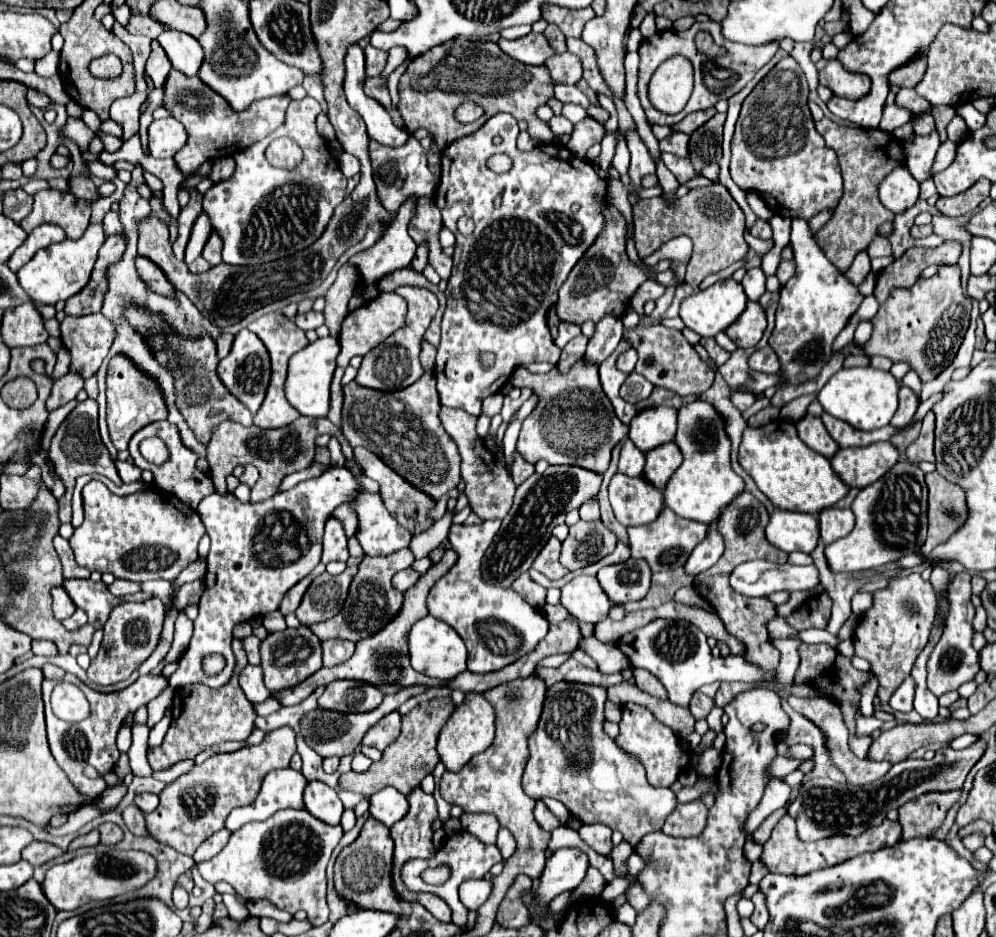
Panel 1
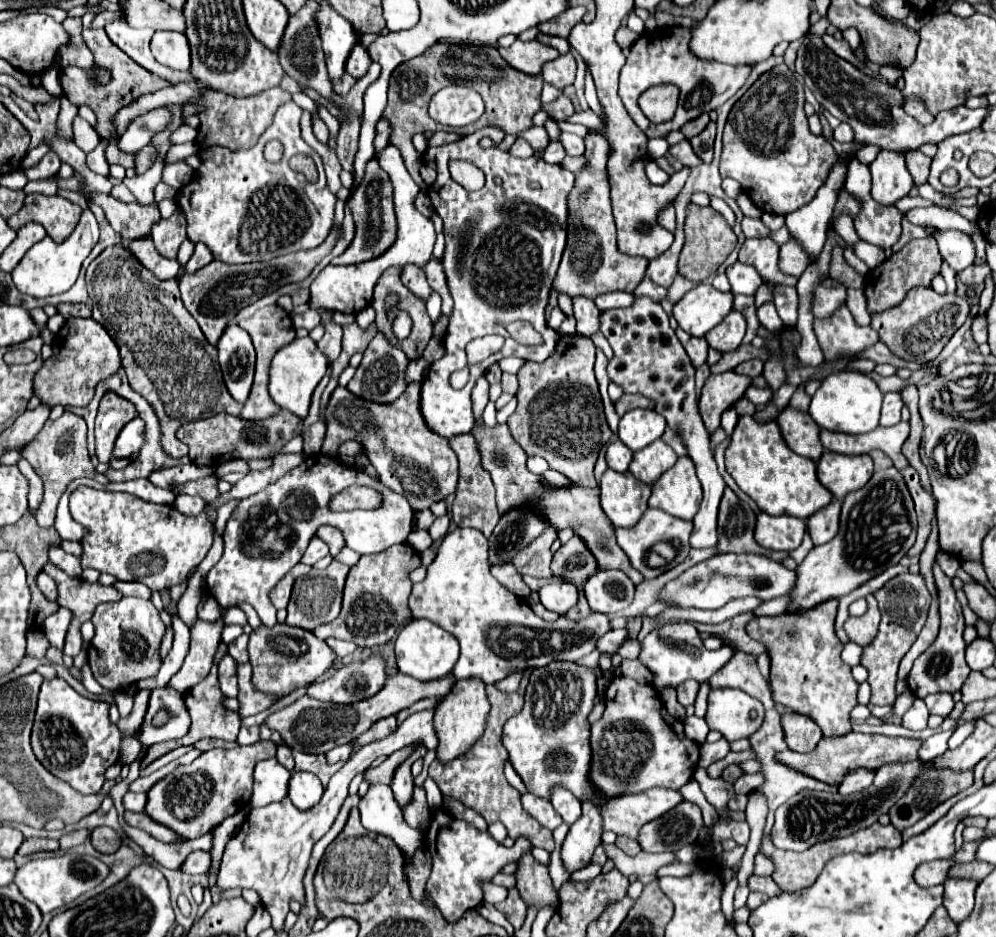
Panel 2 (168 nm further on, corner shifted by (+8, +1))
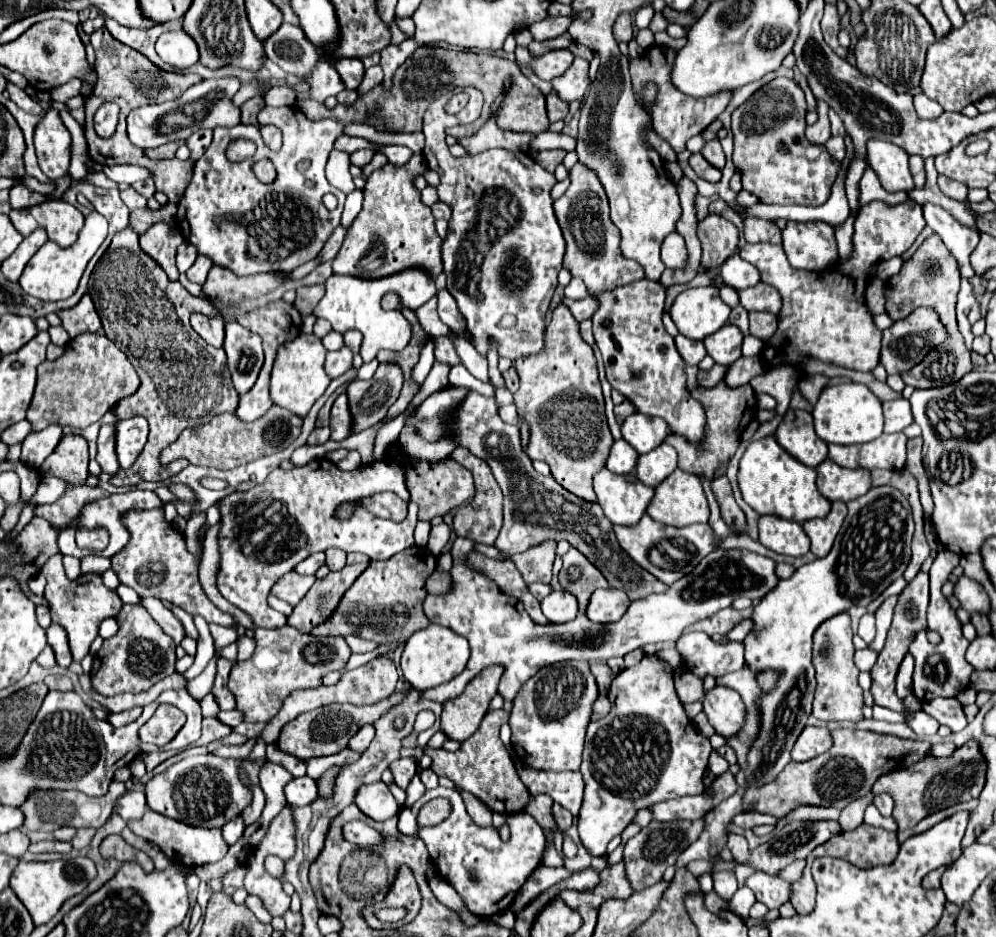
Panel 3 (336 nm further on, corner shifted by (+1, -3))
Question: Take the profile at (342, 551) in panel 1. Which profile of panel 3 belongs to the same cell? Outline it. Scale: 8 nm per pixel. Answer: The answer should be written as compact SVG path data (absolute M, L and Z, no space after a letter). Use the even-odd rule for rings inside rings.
M313 553L313 555L309 555L307 559L303 559L303 561L295 567L295 571L301 573L301 575L315 575L315 571L317 571L321 565L325 565L325 553Z

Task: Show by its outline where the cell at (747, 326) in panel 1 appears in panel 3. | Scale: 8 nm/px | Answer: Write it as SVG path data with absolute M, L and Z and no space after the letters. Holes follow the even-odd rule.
M725 325L717 333L703 339L707 355L719 365L731 365L741 357L743 335L735 325Z

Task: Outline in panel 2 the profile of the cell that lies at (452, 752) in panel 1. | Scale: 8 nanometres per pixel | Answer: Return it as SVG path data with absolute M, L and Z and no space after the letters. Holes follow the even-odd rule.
M462 679L454 685L454 689L440 699L440 705L434 715L434 731L438 737L436 759L438 761L452 761L458 755L466 753L478 737L482 737L486 729L486 717L490 715L490 701L484 691L484 683L480 679Z

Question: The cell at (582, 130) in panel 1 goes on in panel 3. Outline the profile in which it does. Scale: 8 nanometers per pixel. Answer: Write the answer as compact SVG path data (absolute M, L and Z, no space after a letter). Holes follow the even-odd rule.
M575 163L569 171L571 185L563 193L561 199L553 203L555 217L561 223L563 237L567 243L563 265L571 271L573 277L581 277L589 289L589 293L597 295L601 291L609 291L619 285L627 285L645 277L641 265L631 259L625 259L619 251L619 229L609 219L609 203L607 195L597 179L597 175L581 163Z

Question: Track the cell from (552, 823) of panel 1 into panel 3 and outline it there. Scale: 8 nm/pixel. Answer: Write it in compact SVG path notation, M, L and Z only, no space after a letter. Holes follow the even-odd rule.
M555 805L555 821L557 821L557 825L563 829L563 831L567 831L569 827L571 827L571 821L573 821L573 815L565 809L565 807L561 807L561 805Z

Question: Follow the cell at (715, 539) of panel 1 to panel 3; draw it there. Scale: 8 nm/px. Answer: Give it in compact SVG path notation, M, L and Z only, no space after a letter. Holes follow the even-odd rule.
M641 279L609 293L595 295L599 309L593 313L593 337L603 355L607 381L625 399L629 399L637 411L653 417L661 417L669 423L673 433L685 435L693 443L701 443L705 431L705 411L685 387L685 361L675 349L673 337L663 327L665 289L657 281Z

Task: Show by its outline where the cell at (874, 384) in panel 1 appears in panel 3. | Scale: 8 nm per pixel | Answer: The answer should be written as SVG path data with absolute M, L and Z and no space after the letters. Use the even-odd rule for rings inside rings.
M843 383L843 385L825 387L811 415L813 415L815 433L825 443L861 445L877 439L883 433L881 401L861 383Z

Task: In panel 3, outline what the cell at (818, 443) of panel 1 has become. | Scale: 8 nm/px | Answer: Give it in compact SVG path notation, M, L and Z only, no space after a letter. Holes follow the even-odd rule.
M789 409L775 431L775 439L789 455L807 467L817 467L827 459L827 445L815 437L813 417L807 411Z

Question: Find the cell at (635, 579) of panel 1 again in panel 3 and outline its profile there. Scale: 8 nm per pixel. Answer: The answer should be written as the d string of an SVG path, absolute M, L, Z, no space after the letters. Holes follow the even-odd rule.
M597 589L589 599L585 615L593 623L613 623L625 615L627 607L629 607L629 599L623 591Z

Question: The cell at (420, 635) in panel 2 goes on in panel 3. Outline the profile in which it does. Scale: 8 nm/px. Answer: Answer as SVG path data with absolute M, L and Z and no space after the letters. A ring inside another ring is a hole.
M429 625L427 629L421 629L421 633L413 633L413 637L409 637L401 655L401 669L413 689L427 691L457 677L465 669L467 659L469 643L461 635L439 625Z

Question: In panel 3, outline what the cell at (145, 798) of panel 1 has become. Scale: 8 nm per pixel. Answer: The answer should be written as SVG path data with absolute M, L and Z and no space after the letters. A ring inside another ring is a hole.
M127 791L117 801L117 813L125 821L129 821L129 819L141 819L145 811L147 811L147 801L145 801L145 793L141 793L141 791Z

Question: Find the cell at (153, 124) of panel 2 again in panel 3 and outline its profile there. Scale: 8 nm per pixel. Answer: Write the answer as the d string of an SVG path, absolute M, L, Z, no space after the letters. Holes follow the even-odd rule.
M221 77L221 79L205 79L191 89L187 89L179 99L167 101L161 105L147 105L135 109L127 117L127 133L133 145L159 147L169 141L187 139L197 129L215 129L215 127L235 127L241 123L241 111L233 105L233 95L239 91L241 81L237 77Z

